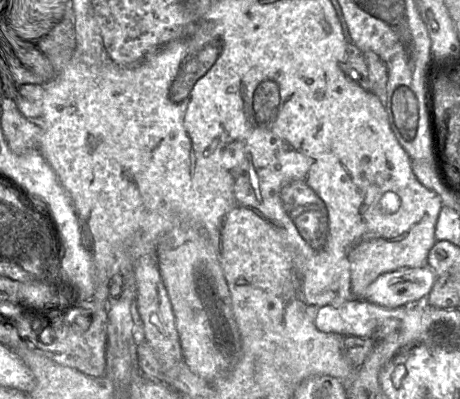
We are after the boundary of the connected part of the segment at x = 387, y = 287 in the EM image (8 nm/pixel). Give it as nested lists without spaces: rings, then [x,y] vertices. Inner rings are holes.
[[[427,264],[380,275],[366,290],[365,300],[385,308],[424,301],[438,276]]]

